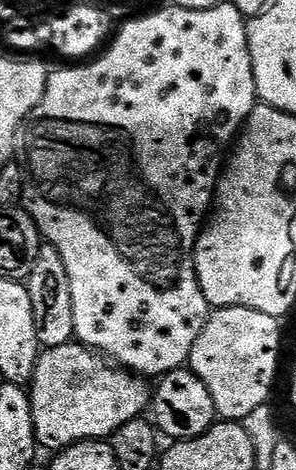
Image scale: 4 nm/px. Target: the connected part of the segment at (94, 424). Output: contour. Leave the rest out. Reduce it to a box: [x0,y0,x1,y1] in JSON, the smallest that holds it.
[30,343,154,451]

